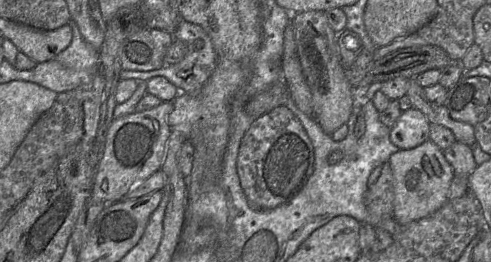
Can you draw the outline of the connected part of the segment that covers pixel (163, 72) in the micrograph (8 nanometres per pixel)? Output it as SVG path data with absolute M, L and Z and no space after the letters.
M180 21L173 36L174 40L183 42L187 47L187 53L180 62L172 65L163 65L161 68L152 71L122 69L120 79L135 79L147 82L153 77L162 76L171 82L179 90L179 93L186 93L192 96L199 94L216 67L216 53L211 39L203 28L187 21Z

